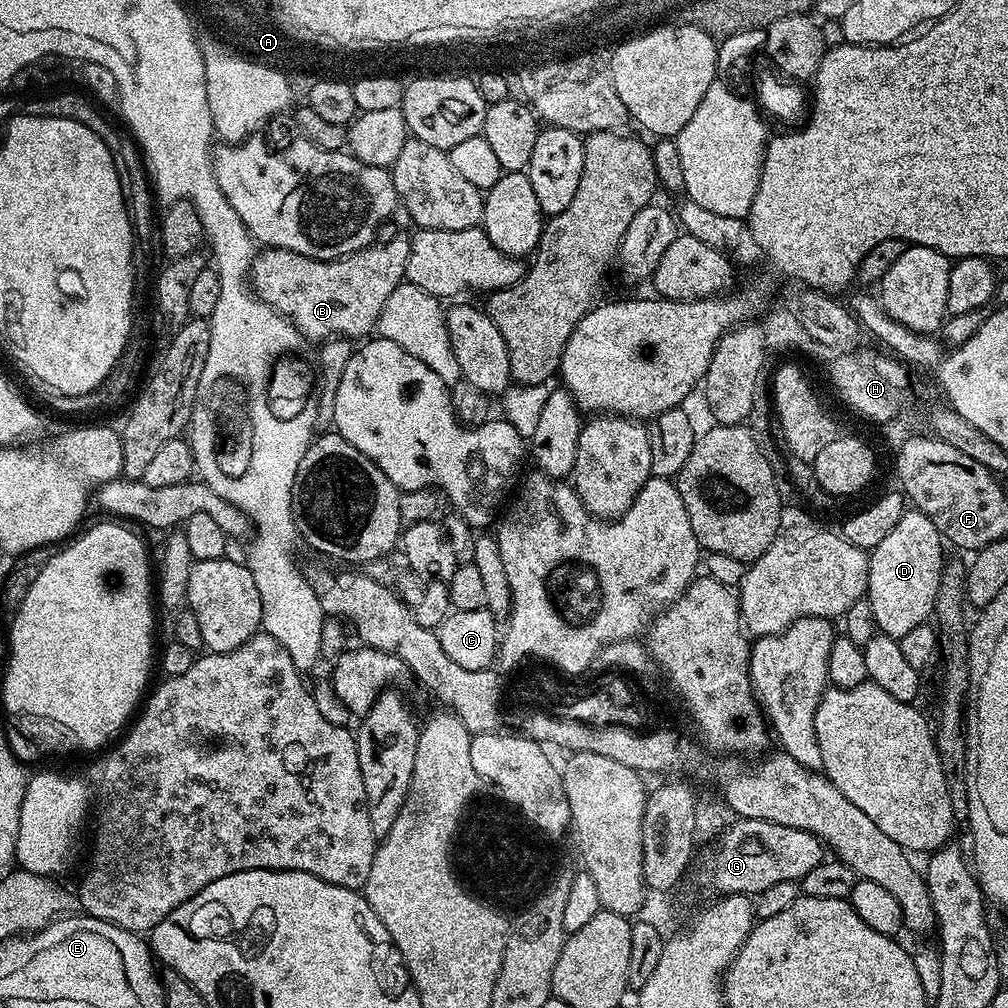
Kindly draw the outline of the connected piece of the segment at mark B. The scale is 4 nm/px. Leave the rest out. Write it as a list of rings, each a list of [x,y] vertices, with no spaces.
[[[400,234],[392,242],[373,242],[367,248],[336,260],[315,260],[290,250],[265,247],[255,253],[250,273],[250,288],[260,299],[271,300],[284,309],[287,317],[295,316],[297,324],[309,334],[310,342],[325,342],[333,338],[367,337],[375,329],[386,300],[396,287],[405,283],[406,262],[410,258],[410,239]]]

